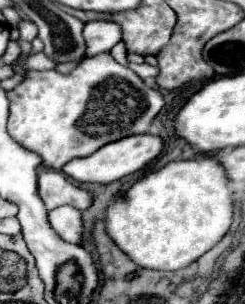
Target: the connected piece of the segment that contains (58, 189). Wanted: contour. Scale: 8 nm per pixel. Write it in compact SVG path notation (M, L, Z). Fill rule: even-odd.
M42 170L38 174L38 194L46 210L54 210L64 204L86 210L92 202L92 196L86 190L76 188L62 172L56 170Z

